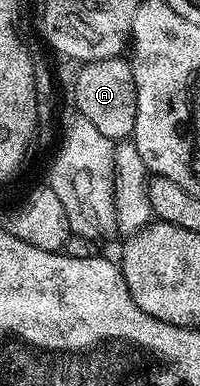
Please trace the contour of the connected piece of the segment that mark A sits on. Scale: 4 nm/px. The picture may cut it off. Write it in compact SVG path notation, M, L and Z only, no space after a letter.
M118 56L86 62L80 69L77 79L73 82L73 102L78 110L76 113L95 124L95 128L99 128L103 136L114 140L128 139L135 128L137 111L132 65L124 57Z

